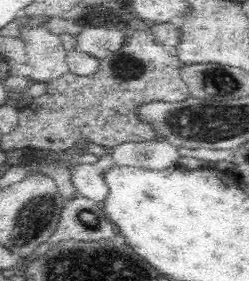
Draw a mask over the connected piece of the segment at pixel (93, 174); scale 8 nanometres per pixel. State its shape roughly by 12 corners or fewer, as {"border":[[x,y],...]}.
{"border":[[94,164],[72,168],[79,194],[102,202],[109,188]]}

